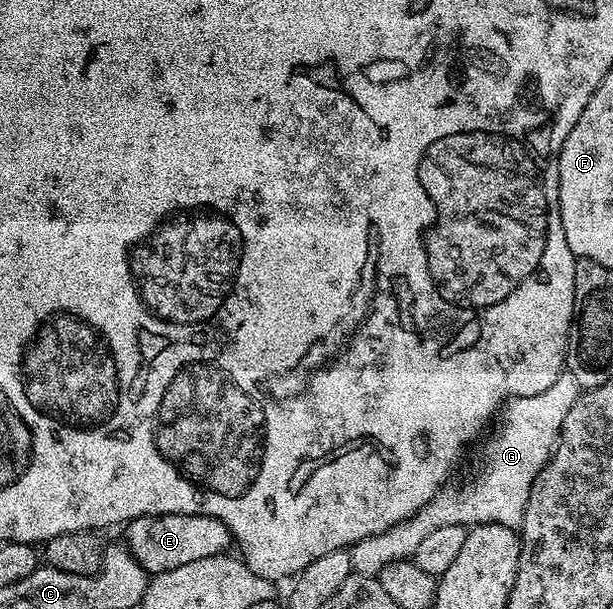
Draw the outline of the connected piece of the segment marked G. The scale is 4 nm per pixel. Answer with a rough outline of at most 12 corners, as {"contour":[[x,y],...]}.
{"contour":[[564,370],[511,396],[471,484],[353,545],[376,578],[440,526],[521,529],[536,474],[576,402]]}

